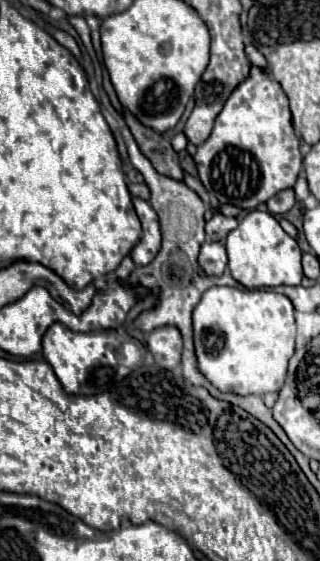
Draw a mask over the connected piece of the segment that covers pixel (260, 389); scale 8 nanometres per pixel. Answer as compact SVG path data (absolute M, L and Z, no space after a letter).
M212 287L208 289L192 315L194 321L194 349L198 371L222 393L234 395L264 395L280 391L286 377L286 367L294 355L296 323L294 307L288 297L264 289L238 289L238 287Z

